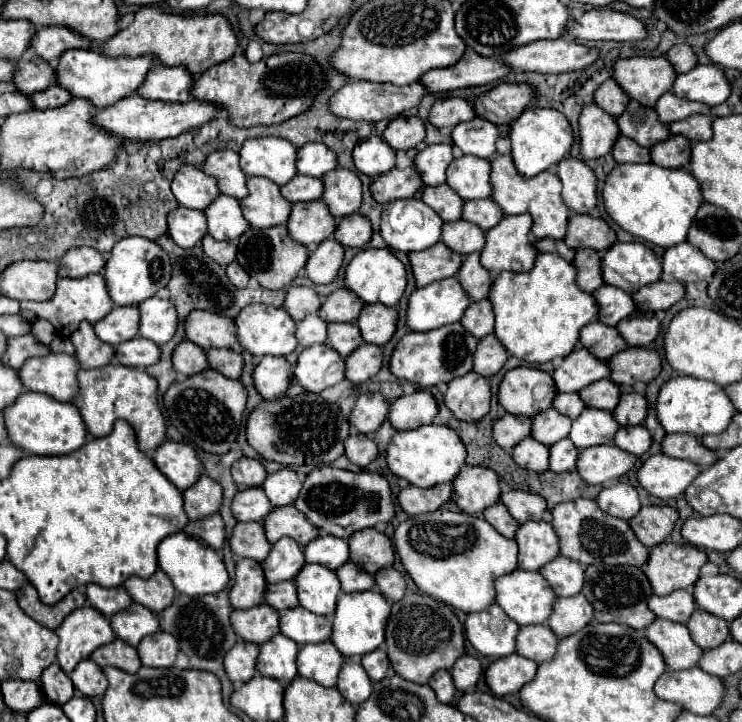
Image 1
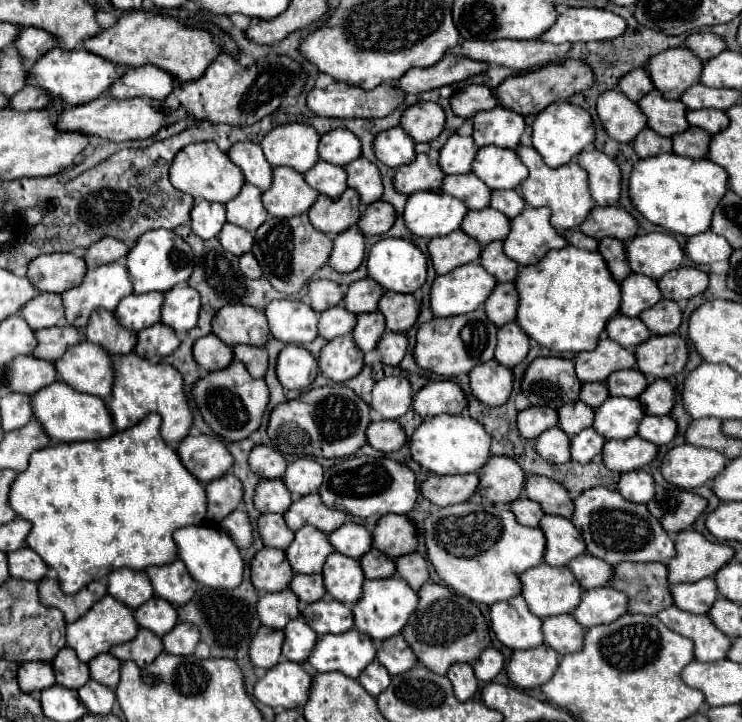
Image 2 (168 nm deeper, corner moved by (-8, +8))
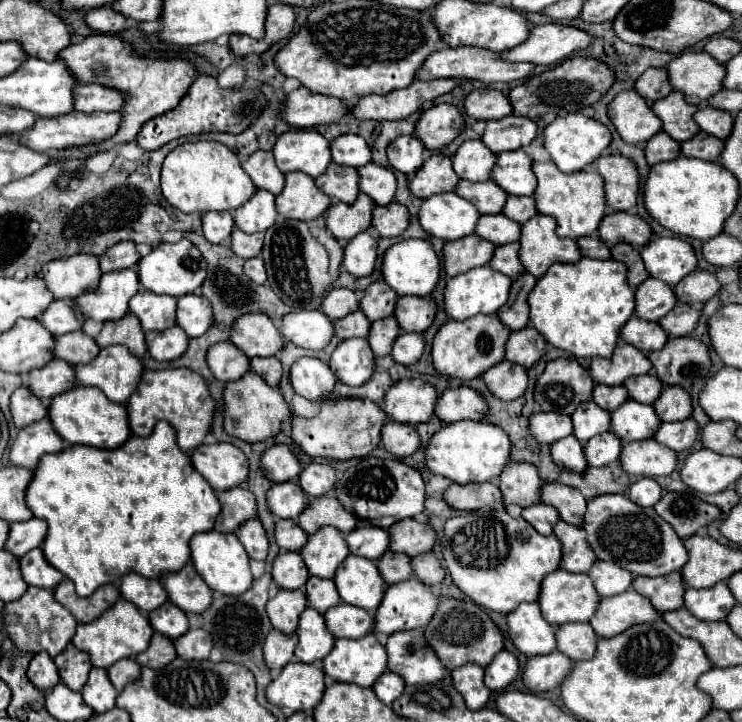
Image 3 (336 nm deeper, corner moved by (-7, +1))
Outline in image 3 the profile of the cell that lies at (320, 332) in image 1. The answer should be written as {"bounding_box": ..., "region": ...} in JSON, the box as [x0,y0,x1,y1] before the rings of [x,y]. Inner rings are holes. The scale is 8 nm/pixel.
{"bounding_box":[332,311,370,341],"region":[[[354,311],[332,323],[334,323],[334,335],[342,341],[350,337],[368,337],[368,331],[370,331],[370,321],[362,311]]]}

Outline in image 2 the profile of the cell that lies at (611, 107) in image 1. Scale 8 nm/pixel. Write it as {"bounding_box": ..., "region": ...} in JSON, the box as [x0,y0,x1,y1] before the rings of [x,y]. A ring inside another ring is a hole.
{"bounding_box":[619,68,655,100],"region":[[[635,68],[635,72],[629,72],[621,82],[619,82],[619,90],[623,90],[623,94],[631,100],[641,100],[645,94],[649,94],[651,90],[655,90],[655,84],[649,76],[649,72],[645,68]]]}

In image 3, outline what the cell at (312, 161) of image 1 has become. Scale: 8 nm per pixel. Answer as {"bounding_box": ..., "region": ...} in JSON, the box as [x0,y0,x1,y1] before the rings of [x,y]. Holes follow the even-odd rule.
{"bounding_box":[330,135,372,169],"region":[[[340,135],[330,143],[330,153],[334,163],[348,165],[354,169],[372,161],[370,147],[360,135]]]}

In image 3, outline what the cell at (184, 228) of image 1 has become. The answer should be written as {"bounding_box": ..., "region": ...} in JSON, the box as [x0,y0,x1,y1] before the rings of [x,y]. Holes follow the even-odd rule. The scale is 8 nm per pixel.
{"bounding_box":[202,211,234,243],"region":[[[210,211],[202,215],[202,231],[210,243],[226,243],[232,233],[234,221],[230,211]]]}

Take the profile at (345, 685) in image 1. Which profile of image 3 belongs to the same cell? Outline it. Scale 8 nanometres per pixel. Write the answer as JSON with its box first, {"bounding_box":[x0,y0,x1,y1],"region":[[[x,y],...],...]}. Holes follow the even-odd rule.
{"bounding_box":[372,671,404,705],"region":[[[386,671],[384,675],[380,675],[380,677],[376,679],[376,683],[372,685],[372,689],[374,689],[376,697],[378,697],[382,703],[390,705],[394,699],[400,697],[400,693],[402,693],[402,689],[404,689],[404,681],[402,681],[402,677]]]}

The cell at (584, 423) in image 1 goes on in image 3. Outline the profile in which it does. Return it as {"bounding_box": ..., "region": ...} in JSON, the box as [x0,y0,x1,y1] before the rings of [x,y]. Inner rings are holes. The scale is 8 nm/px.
{"bounding_box":[610,399,660,441],"region":[[[632,399],[622,403],[622,407],[610,413],[610,417],[610,431],[614,431],[614,435],[618,435],[622,441],[638,441],[638,437],[650,439],[660,427],[660,419],[654,407]]]}

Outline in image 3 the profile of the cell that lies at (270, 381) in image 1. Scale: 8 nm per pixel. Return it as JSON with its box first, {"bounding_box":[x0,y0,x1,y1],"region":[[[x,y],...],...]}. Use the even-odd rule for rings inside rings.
{"bounding_box":[290,357,336,401],"region":[[[300,357],[290,367],[290,385],[292,385],[294,393],[298,393],[310,401],[330,395],[334,383],[336,383],[336,375],[320,359]]]}

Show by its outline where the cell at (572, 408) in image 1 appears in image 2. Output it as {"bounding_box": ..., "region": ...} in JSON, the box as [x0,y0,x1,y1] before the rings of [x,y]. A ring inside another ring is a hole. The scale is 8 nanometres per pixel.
{"bounding_box":[579,382,609,408],"region":[[[591,382],[591,384],[583,384],[581,388],[581,396],[579,400],[583,400],[587,406],[597,408],[601,406],[605,400],[609,398],[609,390],[605,382]]]}

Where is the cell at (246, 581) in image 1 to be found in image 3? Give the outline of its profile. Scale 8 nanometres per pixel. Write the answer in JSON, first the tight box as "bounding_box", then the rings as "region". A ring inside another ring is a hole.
{"bounding_box":[272,551,308,589],"region":[[[296,551],[278,553],[272,563],[272,579],[280,589],[302,589],[308,579],[308,569]]]}

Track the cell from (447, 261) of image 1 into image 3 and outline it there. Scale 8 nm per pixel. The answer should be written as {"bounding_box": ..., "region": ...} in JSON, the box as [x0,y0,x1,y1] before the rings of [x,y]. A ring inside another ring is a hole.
{"bounding_box":[444,235,494,277],"region":[[[466,235],[456,241],[444,243],[444,271],[448,277],[454,277],[458,273],[466,273],[468,269],[488,265],[492,253],[494,253],[494,243],[484,241],[482,237]]]}

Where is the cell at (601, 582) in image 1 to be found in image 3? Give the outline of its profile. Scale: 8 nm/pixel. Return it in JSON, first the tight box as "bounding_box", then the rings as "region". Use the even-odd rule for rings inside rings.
{"bounding_box":[632,571,686,613],"region":[[[678,571],[666,577],[634,577],[632,589],[644,595],[658,613],[674,611],[684,605],[682,593],[686,587]]]}

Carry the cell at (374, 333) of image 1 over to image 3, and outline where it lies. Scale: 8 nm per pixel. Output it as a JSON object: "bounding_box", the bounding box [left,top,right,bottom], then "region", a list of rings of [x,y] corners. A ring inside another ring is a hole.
{"bounding_box":[394,297,436,333],"region":[[[398,297],[394,317],[402,331],[422,333],[426,331],[436,315],[436,305],[430,297]]]}

